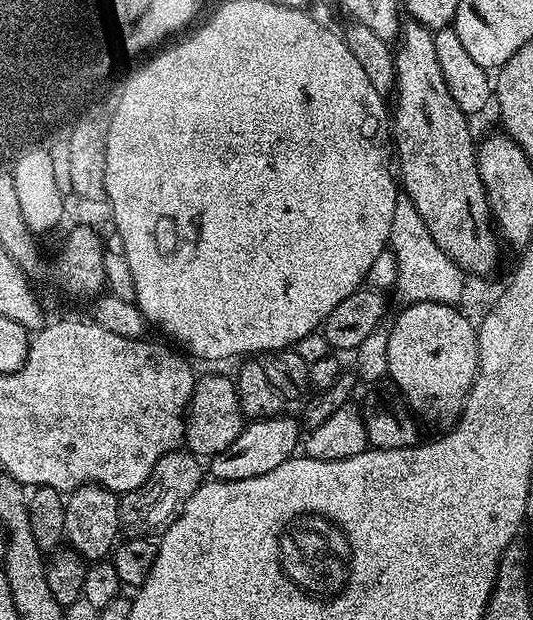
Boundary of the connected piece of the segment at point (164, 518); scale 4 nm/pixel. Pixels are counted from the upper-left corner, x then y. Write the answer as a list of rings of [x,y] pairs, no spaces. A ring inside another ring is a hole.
[[[185,448],[163,455],[142,486],[120,495],[122,531],[135,538],[156,539],[167,528],[171,528],[171,524],[183,512],[187,500],[203,481],[203,466],[197,462],[200,462],[198,455],[190,454]]]

